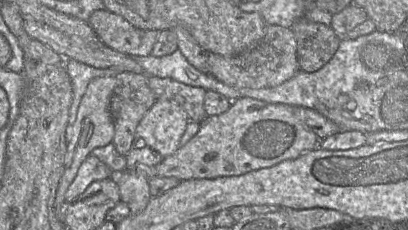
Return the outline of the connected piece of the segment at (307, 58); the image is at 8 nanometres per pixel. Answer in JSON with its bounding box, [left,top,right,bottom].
[290,18,343,73]

